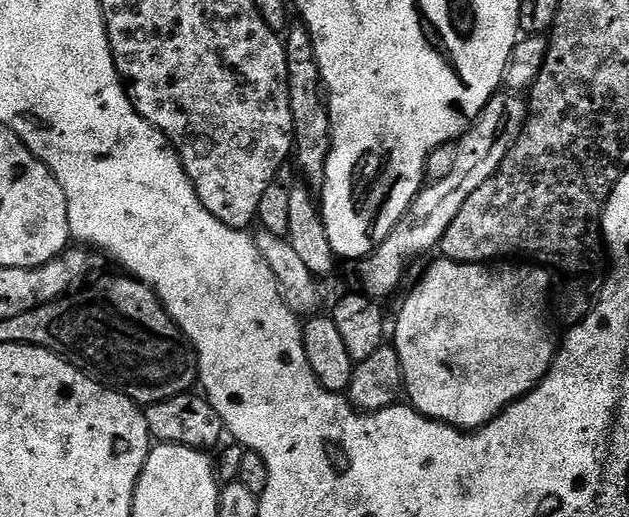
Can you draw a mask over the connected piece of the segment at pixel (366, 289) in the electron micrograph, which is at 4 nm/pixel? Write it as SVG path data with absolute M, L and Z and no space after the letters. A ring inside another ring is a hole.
M500 91L488 100L486 107L460 138L458 159L455 160L450 175L446 175L446 179L425 184L420 194L412 200L411 207L404 212L402 219L394 227L394 231L390 231L387 239L369 257L359 262L359 288L367 296L373 299L385 299L384 297L390 296L395 291L404 268L415 257L420 257L431 249L433 252L439 246L442 235L446 235L446 227L450 227L454 215L462 211L462 203L466 203L466 199L470 199L470 195L474 195L474 191L478 191L478 187L482 187L482 183L486 183L486 179L490 179L490 175L498 171L502 159L506 159L526 118L528 106L523 96L511 91Z

